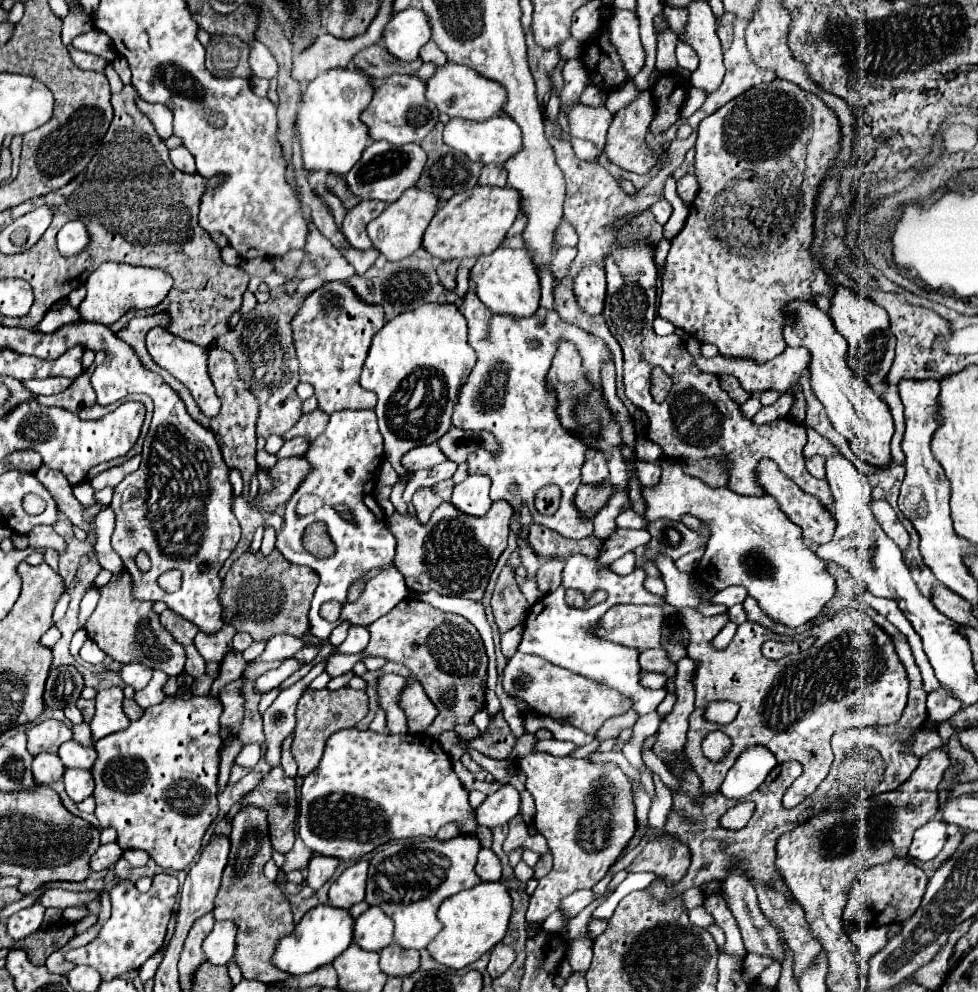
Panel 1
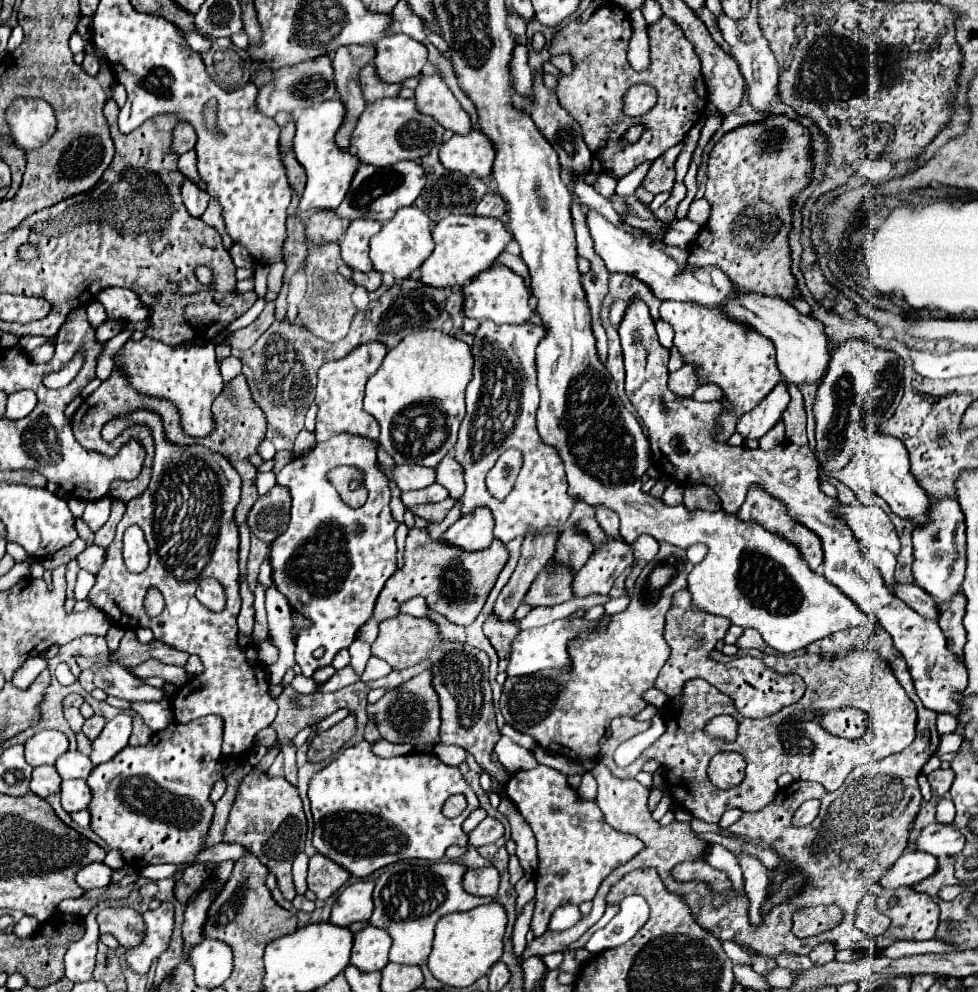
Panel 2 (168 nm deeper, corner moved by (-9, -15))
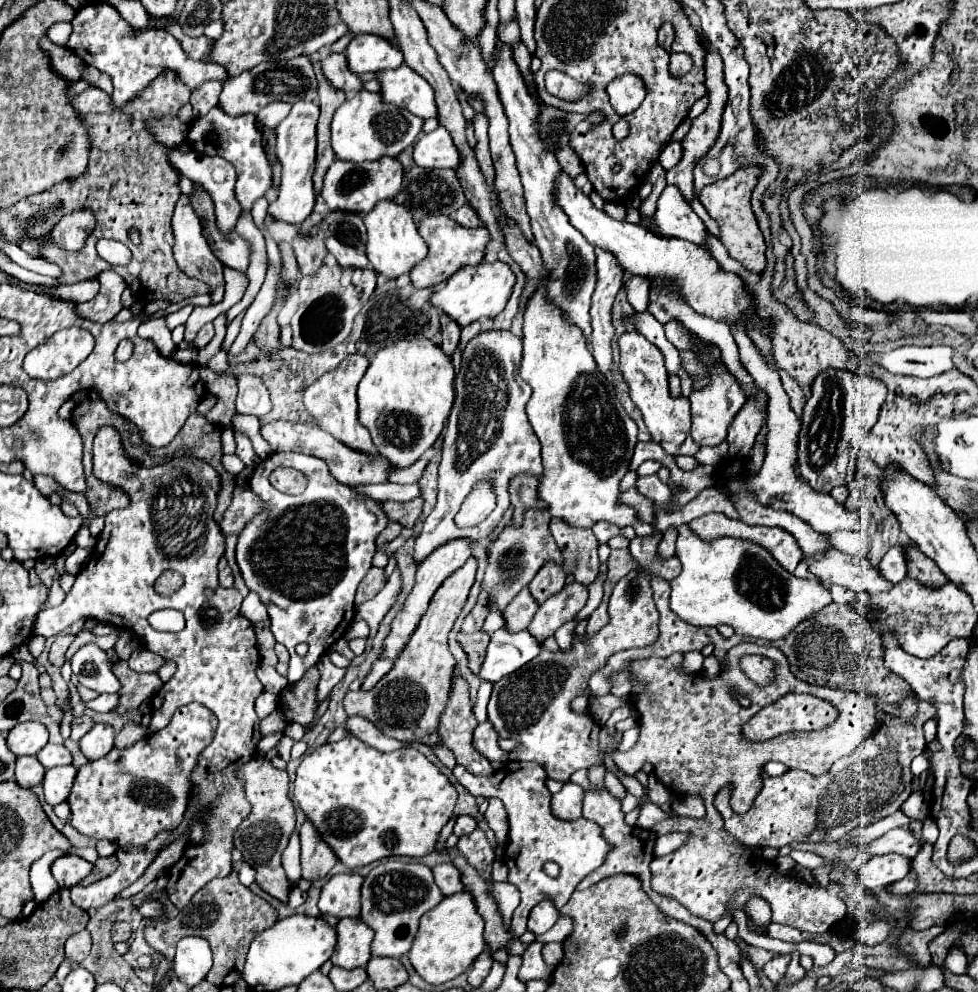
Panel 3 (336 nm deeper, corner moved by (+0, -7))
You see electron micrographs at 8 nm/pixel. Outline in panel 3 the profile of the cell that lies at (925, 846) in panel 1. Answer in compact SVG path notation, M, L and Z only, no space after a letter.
M887 853L873 857L869 863L865 863L859 869L859 879L869 891L875 891L879 887L887 887L895 881L901 881L909 871L911 871L909 857Z

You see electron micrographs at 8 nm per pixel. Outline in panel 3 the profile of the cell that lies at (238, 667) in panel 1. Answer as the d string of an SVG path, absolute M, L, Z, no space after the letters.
M201 703L175 711L171 723L131 747L109 751L97 761L87 761L69 795L71 825L93 839L107 839L117 847L139 847L163 831L173 831L187 811L191 775L199 753L213 741L217 719Z

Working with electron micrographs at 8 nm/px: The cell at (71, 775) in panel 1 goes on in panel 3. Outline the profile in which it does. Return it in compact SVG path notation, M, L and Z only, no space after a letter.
M73 765L49 769L45 773L45 779L43 779L45 801L49 805L59 805L61 801L65 801L69 797L69 793L71 793L75 775L77 775L77 769Z

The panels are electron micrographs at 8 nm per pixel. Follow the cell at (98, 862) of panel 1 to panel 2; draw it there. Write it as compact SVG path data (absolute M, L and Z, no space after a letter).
M90 863L80 867L80 871L76 873L76 883L84 889L98 889L98 887L106 887L110 885L110 877L112 877L112 869L106 867L104 863Z

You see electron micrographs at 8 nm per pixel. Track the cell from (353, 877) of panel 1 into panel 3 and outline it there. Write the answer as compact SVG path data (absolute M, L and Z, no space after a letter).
M357 873L333 875L321 889L319 911L335 917L359 917L363 877Z

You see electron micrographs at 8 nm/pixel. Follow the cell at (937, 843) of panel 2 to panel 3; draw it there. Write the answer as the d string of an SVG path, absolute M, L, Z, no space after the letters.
M897 827L891 829L889 833L885 833L883 837L875 839L871 845L865 847L865 851L873 853L873 855L885 855L885 853L901 853L907 857L915 857L921 851L923 841L917 841L917 837L913 835L913 831L909 827Z

